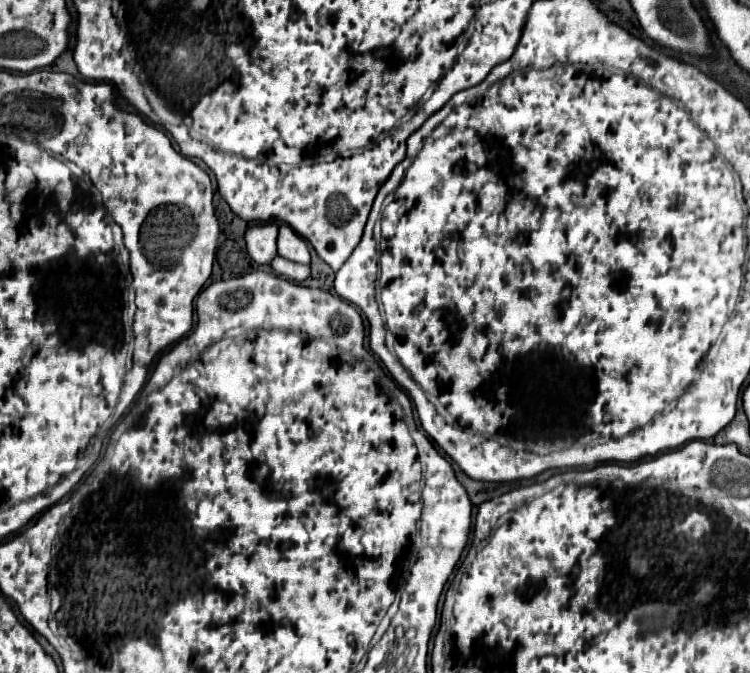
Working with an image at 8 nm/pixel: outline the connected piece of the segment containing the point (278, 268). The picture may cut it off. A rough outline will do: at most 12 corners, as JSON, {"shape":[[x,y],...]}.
{"shape":[[275,257],[271,269],[275,275],[289,281],[305,281],[307,265],[291,263]]}

